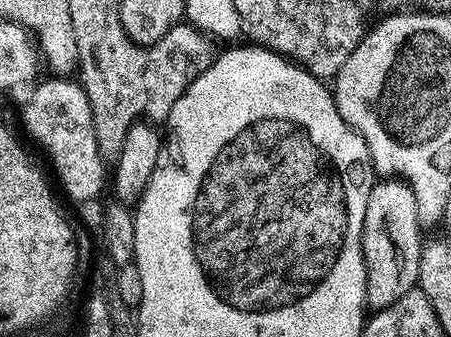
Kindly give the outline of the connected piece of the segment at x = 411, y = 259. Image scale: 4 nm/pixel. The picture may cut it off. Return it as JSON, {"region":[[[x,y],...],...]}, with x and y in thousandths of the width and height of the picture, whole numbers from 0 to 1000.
{"region":[[[840,534],[825,549],[818,593],[809,605],[809,653],[805,656],[805,772],[812,789],[812,905],[825,923],[851,920],[871,902],[871,890],[889,890],[898,866],[922,858],[929,834],[929,774],[940,721],[929,718],[929,644],[925,605],[916,593],[916,570],[889,534]]]}

